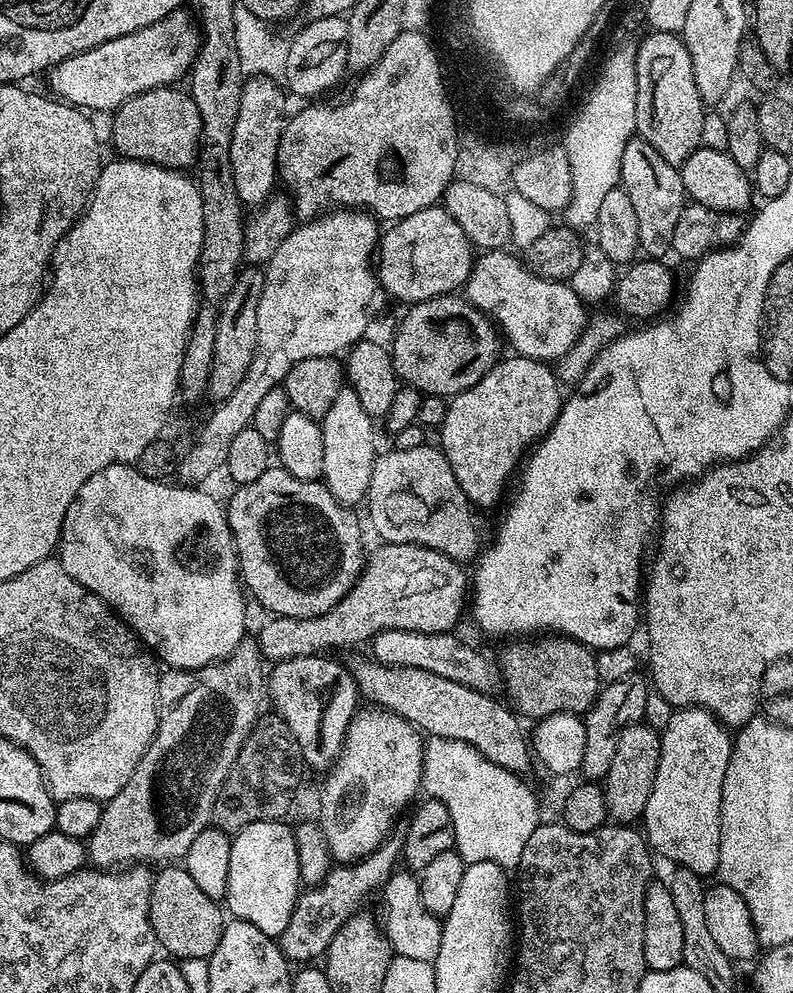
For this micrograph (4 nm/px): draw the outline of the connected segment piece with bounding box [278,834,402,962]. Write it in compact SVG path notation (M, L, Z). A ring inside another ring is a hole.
M392 834L364 859L333 866L321 884L305 887L296 898L296 905L290 914L290 922L286 922L286 930L282 930L282 934L278 937L280 949L287 960L289 962L319 961L327 953L330 942L334 942L334 934L338 934L344 923L365 907L364 899L375 888L377 891L388 881L401 856L401 837Z

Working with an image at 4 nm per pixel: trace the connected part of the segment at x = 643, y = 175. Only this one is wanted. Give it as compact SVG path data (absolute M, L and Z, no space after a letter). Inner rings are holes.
M633 138L622 152L620 184L634 202L643 255L648 258L667 257L672 252L674 226L686 205L679 167L666 162L666 158L662 158L662 154L658 154L658 150L650 146L650 142Z

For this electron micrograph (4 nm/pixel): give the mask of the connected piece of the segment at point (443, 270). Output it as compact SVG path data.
M433 206L426 210L418 210L418 214L410 214L406 218L395 221L389 232L385 231L378 241L378 284L388 296L401 300L404 306L411 306L429 300L435 296L446 296L463 289L468 282L474 263L474 249L466 238L462 226L450 218L443 207Z

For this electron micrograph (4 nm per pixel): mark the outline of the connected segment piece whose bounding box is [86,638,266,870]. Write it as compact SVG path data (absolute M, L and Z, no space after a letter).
M245 638L239 646L228 656L227 660L221 660L214 664L207 664L204 668L193 668L191 670L168 670L161 675L160 685L158 686L158 702L160 703L160 721L158 730L154 734L152 744L148 748L148 753L138 762L134 774L130 774L130 782L122 786L122 790L112 800L104 804L104 813L94 826L94 834L88 837L87 859L100 870L123 870L129 866L144 866L148 860L164 860L160 862L179 861L190 850L190 842L202 834L204 828L209 827L212 811L214 810L215 799L218 798L218 792L222 789L222 784L226 781L228 771L232 768L232 763L238 758L239 751L247 740L253 728L256 727L257 720L262 715L260 703L266 700L266 661L260 655L260 646L255 639Z

